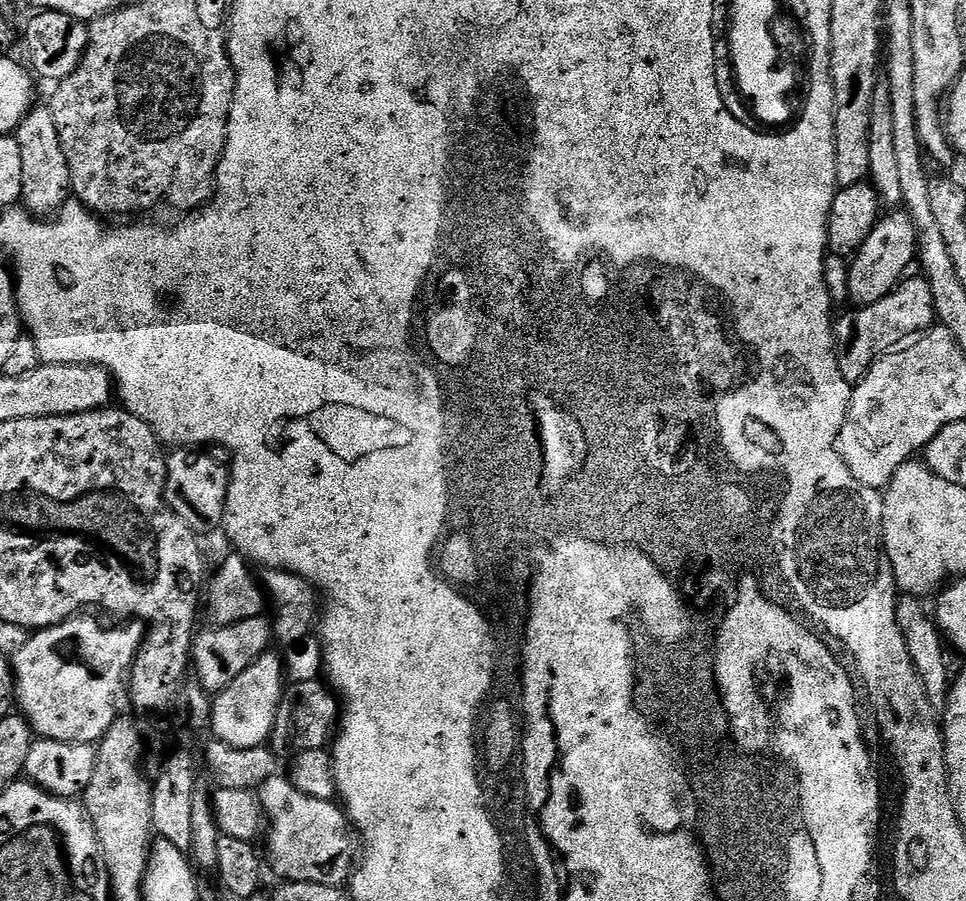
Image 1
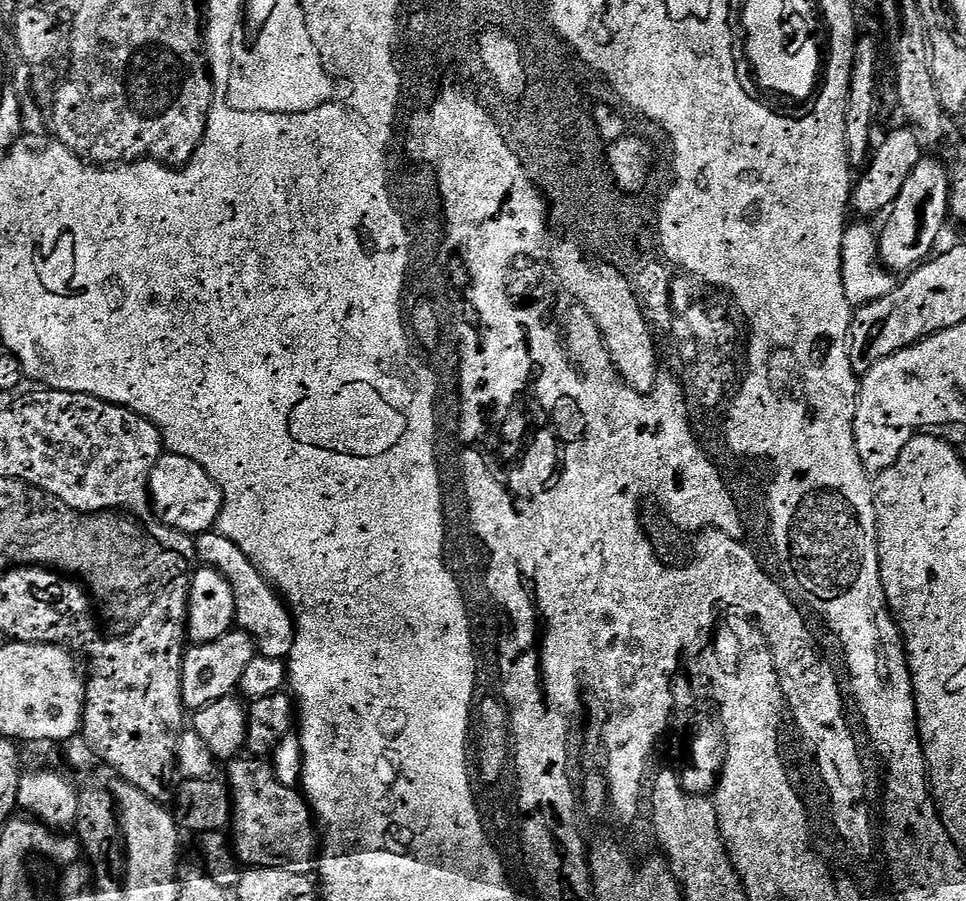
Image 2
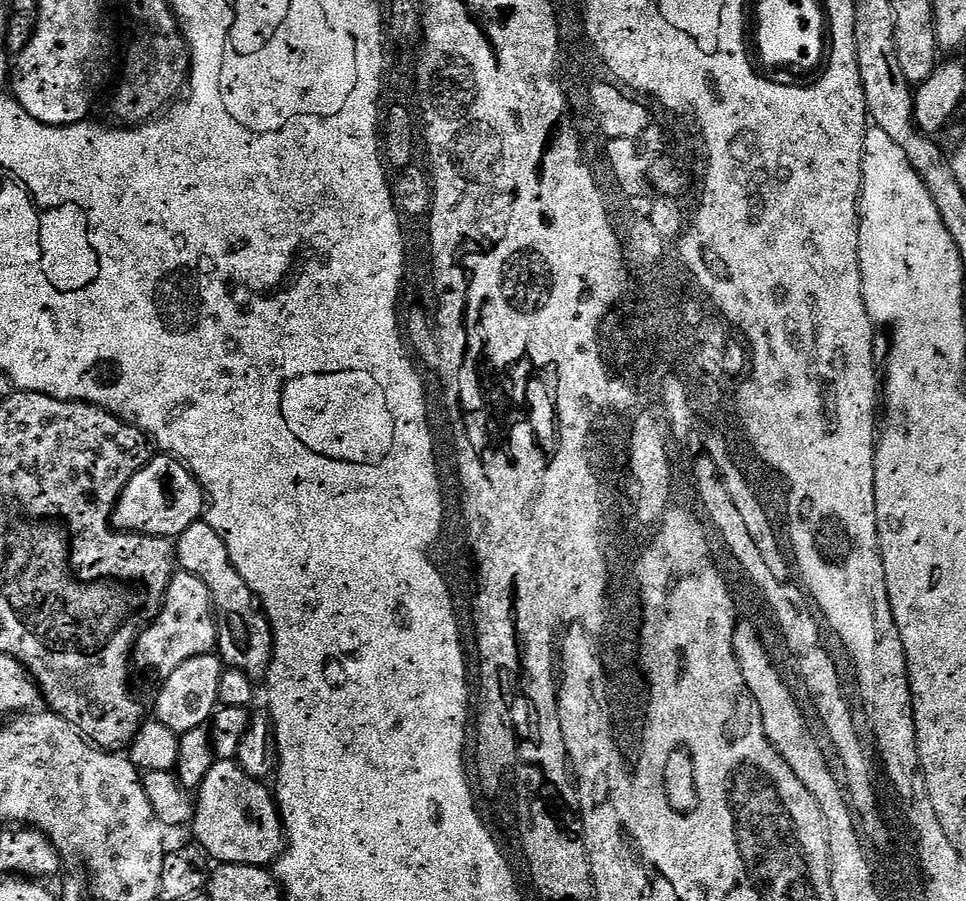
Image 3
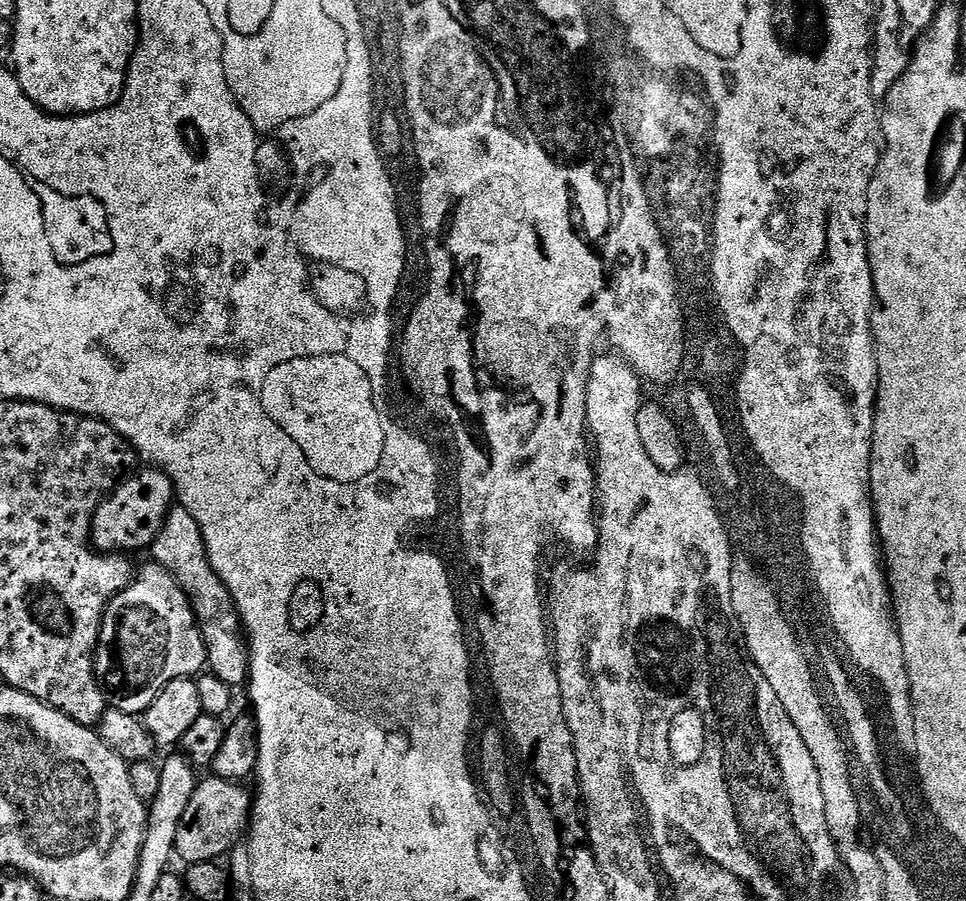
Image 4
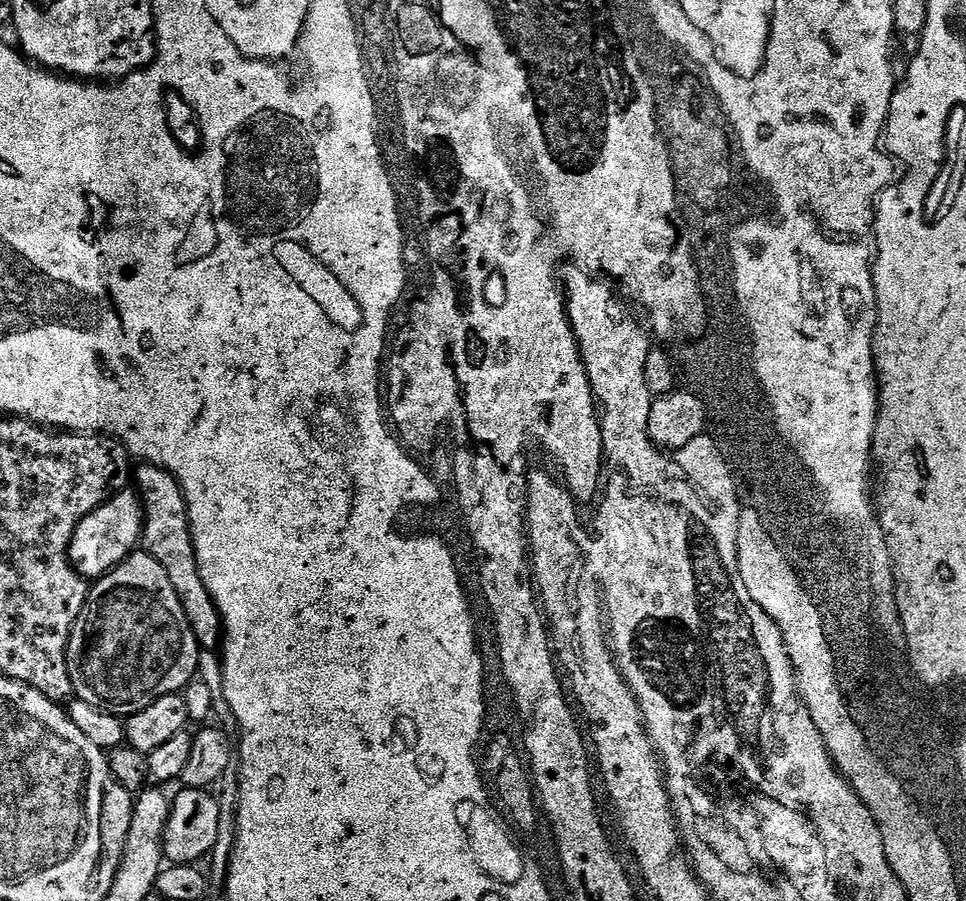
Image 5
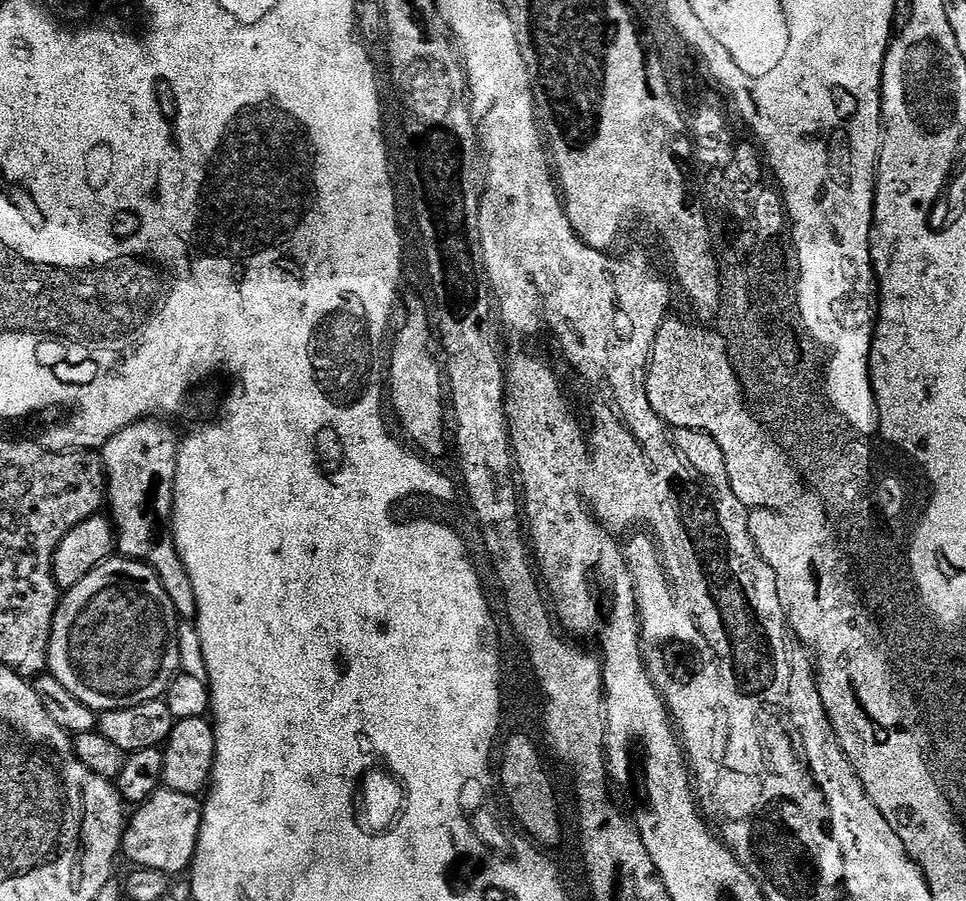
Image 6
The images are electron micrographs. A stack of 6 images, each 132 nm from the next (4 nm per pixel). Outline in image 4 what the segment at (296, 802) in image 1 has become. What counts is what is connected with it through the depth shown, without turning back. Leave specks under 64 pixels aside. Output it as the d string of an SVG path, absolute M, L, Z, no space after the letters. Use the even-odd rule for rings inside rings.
M209 775L208 780L201 779L194 790L194 798L190 798L190 806L186 806L186 814L182 814L182 822L178 826L176 850L179 859L188 864L197 864L203 860L219 861L249 831L252 814L253 793L244 789L240 782L223 780L221 776Z

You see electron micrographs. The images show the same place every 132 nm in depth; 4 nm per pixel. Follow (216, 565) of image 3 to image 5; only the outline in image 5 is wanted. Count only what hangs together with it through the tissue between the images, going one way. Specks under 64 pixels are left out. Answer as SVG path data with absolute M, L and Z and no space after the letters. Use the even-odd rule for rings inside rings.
M147 462L141 463L135 469L134 484L137 484L135 487L144 505L143 551L152 555L154 562L158 562L162 570L166 570L174 590L178 590L180 601L186 610L186 618L201 649L219 649L222 644L220 615L214 606L214 598L210 598L210 592L206 590L206 582L202 582L202 574L194 554L192 527L188 521L184 491L166 469Z

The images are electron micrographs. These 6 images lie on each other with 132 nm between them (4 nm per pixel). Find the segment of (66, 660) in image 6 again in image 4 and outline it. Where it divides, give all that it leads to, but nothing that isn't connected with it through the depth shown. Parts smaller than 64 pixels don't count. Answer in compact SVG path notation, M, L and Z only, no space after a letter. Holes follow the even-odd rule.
M148 562L144 569L135 573L132 583L126 585L117 596L112 598L108 604L108 609L104 612L102 618L102 626L100 627L100 641L96 644L96 680L100 683L100 687L104 689L107 703L113 708L122 710L131 716L140 716L150 706L150 702L154 702L154 698L158 698L160 691L166 686L170 686L170 682L174 682L178 678L196 678L205 671L208 663L208 655L206 654L206 646L204 639L200 633L200 628L196 625L196 615L190 606L190 602L186 598L186 594L178 586L178 582L162 567L155 562Z

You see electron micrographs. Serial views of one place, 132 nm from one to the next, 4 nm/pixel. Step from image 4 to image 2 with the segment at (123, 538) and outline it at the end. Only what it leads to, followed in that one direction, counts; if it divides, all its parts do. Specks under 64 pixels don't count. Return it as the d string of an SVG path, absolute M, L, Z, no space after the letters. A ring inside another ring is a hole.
M171 454L161 455L154 466L148 483L148 495L152 498L153 512L166 527L186 532L193 538L217 527L224 505L222 490L214 478L210 478L210 474L198 466L198 462Z

